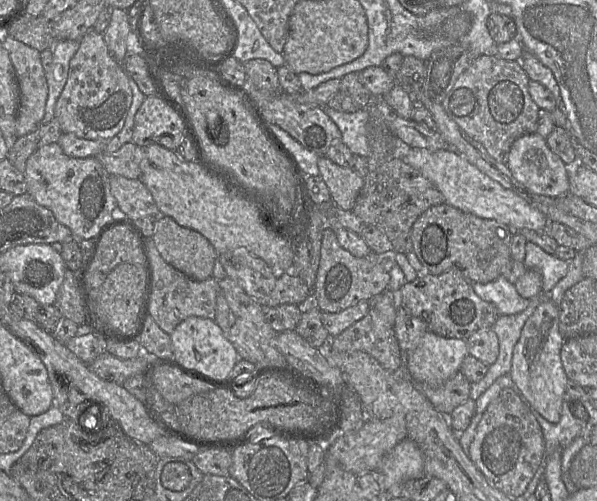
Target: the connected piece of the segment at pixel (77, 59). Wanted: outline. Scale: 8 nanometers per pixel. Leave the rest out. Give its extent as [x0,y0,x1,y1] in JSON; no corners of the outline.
[54,29,132,140]

